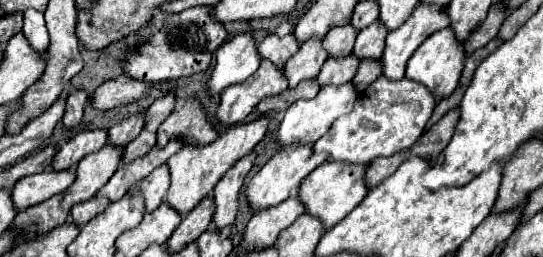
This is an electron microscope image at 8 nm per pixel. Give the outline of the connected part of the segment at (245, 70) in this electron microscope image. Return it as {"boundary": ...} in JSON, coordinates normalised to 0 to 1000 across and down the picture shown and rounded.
{"boundary":[[[438,128],[398,198],[398,261],[387,292],[383,346],[409,362],[416,339],[453,315],[475,253],[479,214],[464,128]]]}

